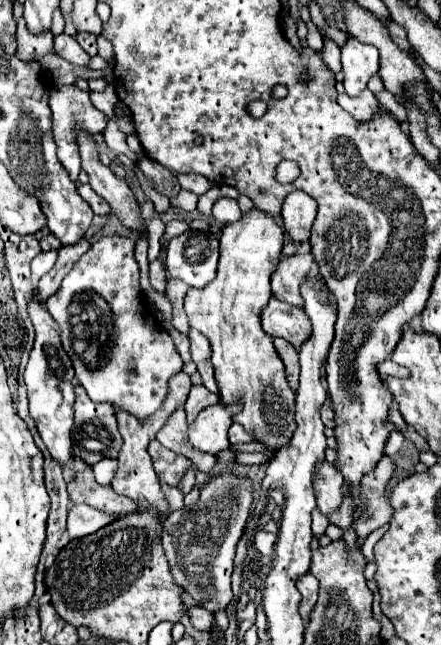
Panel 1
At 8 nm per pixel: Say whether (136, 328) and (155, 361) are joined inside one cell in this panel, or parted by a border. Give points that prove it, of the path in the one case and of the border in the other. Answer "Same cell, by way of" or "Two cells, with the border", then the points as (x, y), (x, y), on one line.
Same cell, by way of (145, 348)

